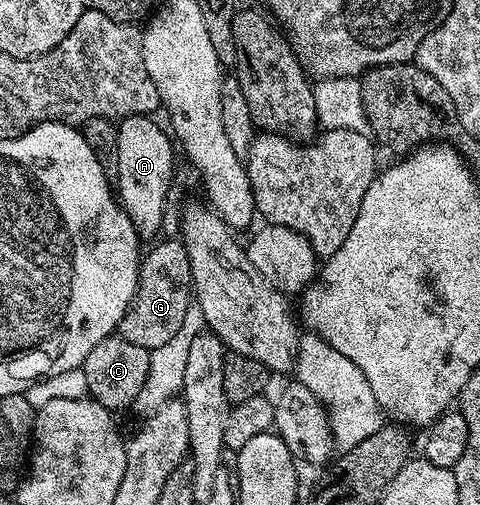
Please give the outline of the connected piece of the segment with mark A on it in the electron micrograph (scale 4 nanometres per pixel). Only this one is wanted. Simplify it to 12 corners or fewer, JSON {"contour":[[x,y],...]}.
{"contour":[[145,114],[117,126],[117,197],[143,240],[161,231],[172,135]]}

